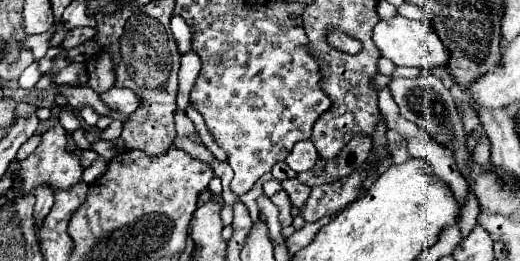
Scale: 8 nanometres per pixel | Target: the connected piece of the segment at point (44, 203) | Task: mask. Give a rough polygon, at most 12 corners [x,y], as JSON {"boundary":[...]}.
{"boundary":[[42,183],[34,189],[36,225],[48,215],[52,207],[52,189]]}

